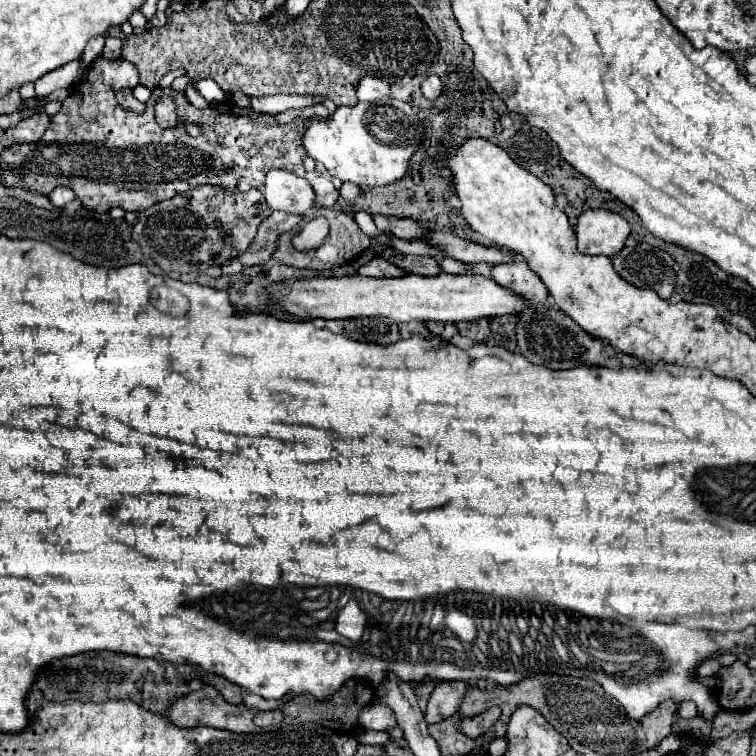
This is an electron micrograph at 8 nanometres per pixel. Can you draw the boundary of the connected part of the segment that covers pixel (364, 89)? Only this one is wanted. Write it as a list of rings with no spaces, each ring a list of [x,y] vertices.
[[[364,76],[364,80],[360,80],[356,86],[356,94],[358,94],[358,100],[374,102],[390,94],[390,84],[374,76]]]

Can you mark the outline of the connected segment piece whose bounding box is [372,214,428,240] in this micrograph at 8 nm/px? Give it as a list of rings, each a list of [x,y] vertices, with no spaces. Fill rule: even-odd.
[[[376,214],[376,216],[372,216],[372,220],[374,220],[374,224],[376,224],[376,228],[380,230],[380,232],[390,232],[390,234],[394,234],[394,236],[398,236],[398,238],[404,238],[404,240],[410,240],[410,238],[422,238],[428,230],[424,230],[424,228],[420,228],[414,220],[410,220],[410,218],[388,218],[388,216],[380,216],[380,214]]]

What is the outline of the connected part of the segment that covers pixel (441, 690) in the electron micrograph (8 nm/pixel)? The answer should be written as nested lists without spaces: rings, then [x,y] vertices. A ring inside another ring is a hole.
[[[436,684],[426,710],[426,722],[434,724],[444,718],[450,718],[458,712],[468,684]]]

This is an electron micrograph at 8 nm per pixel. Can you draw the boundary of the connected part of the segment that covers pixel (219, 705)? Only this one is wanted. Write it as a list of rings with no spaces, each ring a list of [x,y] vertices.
[[[216,688],[190,692],[186,698],[176,700],[168,710],[168,718],[172,718],[180,728],[212,726],[238,734],[252,732],[252,718],[256,714],[258,710],[246,708],[244,704],[226,702]]]

